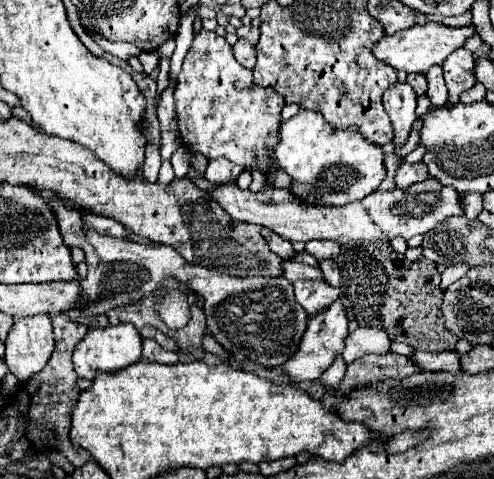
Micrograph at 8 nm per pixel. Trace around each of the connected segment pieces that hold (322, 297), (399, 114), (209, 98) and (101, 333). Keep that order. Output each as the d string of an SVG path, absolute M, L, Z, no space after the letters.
M298 280L292 286L294 286L296 302L306 310L308 316L316 316L316 314L324 312L340 294L338 288L332 288L326 282Z
M394 84L384 92L384 108L394 126L394 146L402 146L408 140L412 122L416 120L417 95L410 84Z
M200 30L182 64L178 86L174 90L178 132L186 148L204 154L208 160L220 156L242 166L246 172L256 168L268 182L270 164L276 164L274 148L280 142L280 112L284 98L272 88L260 88L252 82L252 70L238 64L232 46L214 32Z
M108 324L106 328L90 330L74 350L74 370L80 378L94 380L98 370L116 372L142 358L142 338L132 324Z

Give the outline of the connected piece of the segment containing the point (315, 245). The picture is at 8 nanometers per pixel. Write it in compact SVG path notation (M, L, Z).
M310 240L306 244L306 252L312 254L316 260L324 260L324 258L336 258L340 252L340 246L332 240Z

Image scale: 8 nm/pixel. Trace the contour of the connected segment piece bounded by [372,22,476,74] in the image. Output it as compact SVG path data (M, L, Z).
M426 22L422 26L412 26L408 30L400 30L392 36L384 36L380 42L374 44L372 52L380 62L386 62L390 66L394 66L396 70L404 70L404 72L418 72L424 74L430 66L434 64L442 64L444 58L460 48L464 44L466 38L470 38L472 34L476 34L474 26L462 26L462 28L450 28L444 24L434 24L434 22Z

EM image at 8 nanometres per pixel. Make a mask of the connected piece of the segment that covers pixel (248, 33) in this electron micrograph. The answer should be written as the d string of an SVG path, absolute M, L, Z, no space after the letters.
M242 26L242 28L236 30L236 34L238 34L238 38L248 40L250 44L258 44L258 38L260 38L258 28L254 28L254 26Z

